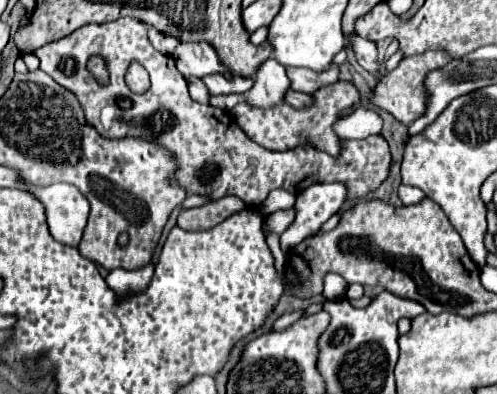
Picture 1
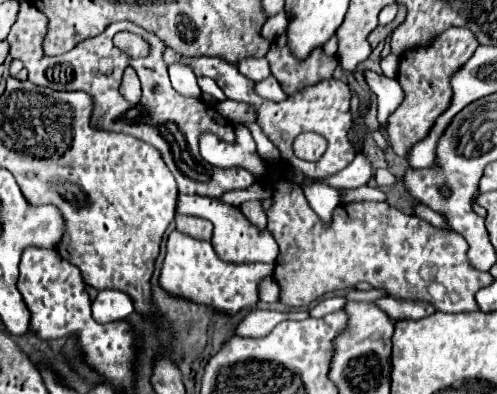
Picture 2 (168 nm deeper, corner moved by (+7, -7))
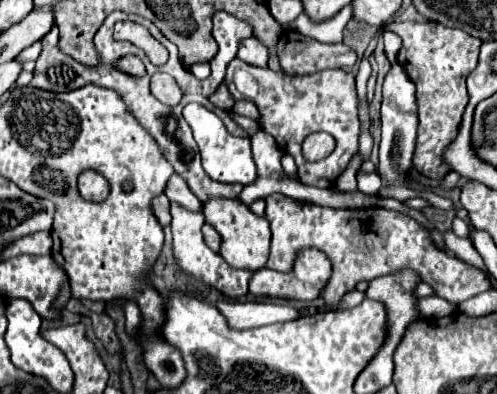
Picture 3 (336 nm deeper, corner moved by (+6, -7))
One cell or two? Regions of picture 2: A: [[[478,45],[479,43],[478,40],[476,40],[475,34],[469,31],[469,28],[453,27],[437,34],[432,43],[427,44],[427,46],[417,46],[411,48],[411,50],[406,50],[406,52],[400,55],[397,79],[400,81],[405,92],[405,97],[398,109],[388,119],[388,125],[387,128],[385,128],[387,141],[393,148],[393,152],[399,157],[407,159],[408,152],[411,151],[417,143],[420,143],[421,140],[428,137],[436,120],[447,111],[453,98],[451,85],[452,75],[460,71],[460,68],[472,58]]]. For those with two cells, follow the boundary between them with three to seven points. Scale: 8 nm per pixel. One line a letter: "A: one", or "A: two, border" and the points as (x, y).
A: one

